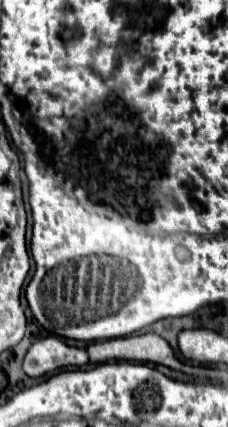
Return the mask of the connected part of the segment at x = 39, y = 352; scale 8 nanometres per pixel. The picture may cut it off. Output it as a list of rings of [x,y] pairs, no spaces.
[[[48,336],[36,340],[30,346],[24,358],[24,372],[32,378],[38,378],[64,366],[84,366],[84,364],[88,364],[88,352],[84,348],[68,346],[60,338]]]

